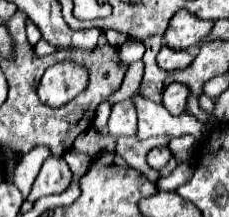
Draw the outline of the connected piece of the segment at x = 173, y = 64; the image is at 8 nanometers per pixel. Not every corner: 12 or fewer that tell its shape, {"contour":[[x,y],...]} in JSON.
{"contour":[[163,45],[157,63],[165,71],[191,65],[197,47],[173,51]]}

